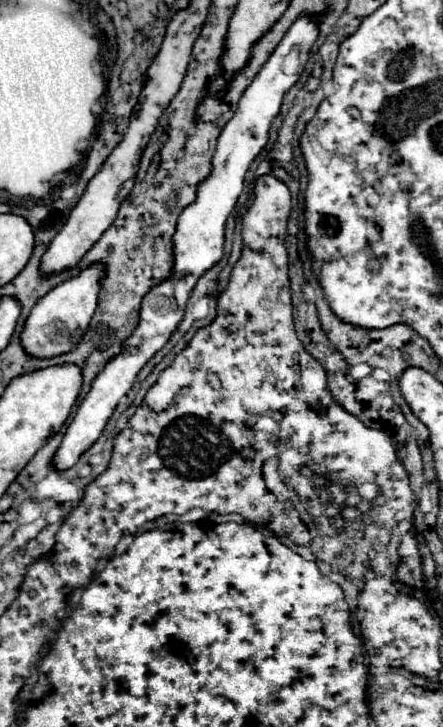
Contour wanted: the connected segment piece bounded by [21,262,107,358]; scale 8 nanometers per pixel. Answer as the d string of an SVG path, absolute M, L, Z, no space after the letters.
M95 262L87 268L83 268L77 276L57 284L53 290L49 290L37 302L37 306L33 306L33 310L25 322L25 330L21 334L21 342L25 342L25 350L29 350L29 354L37 354L39 358L53 358L57 354L65 354L65 352L73 350L73 346L77 346L77 342L81 342L81 338L89 326L89 320L97 308L101 280L107 276L105 272L107 272L105 264Z

